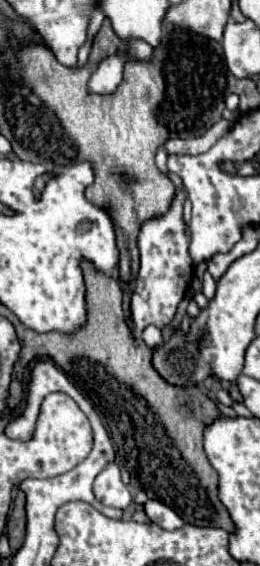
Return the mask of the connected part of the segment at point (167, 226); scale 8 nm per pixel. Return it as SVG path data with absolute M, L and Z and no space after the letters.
M187 191L175 195L171 209L155 219L149 219L141 225L139 233L139 251L141 251L141 269L135 281L135 291L131 299L131 317L133 317L133 335L139 337L147 325L157 325L159 329L169 325L175 317L179 301L185 297L187 285L195 277L195 265L189 257L189 231L183 223L183 199Z

